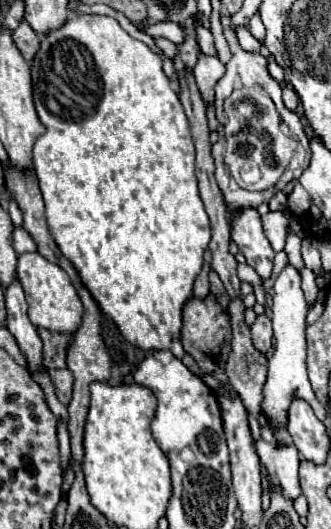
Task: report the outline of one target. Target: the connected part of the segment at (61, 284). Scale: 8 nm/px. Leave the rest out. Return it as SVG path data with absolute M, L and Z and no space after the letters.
M25 252L19 256L19 262L17 262L17 280L25 290L25 298L29 304L29 318L35 326L57 330L63 334L71 334L75 332L75 328L79 328L81 316L83 316L83 304L67 272L61 266L49 262L39 252Z

